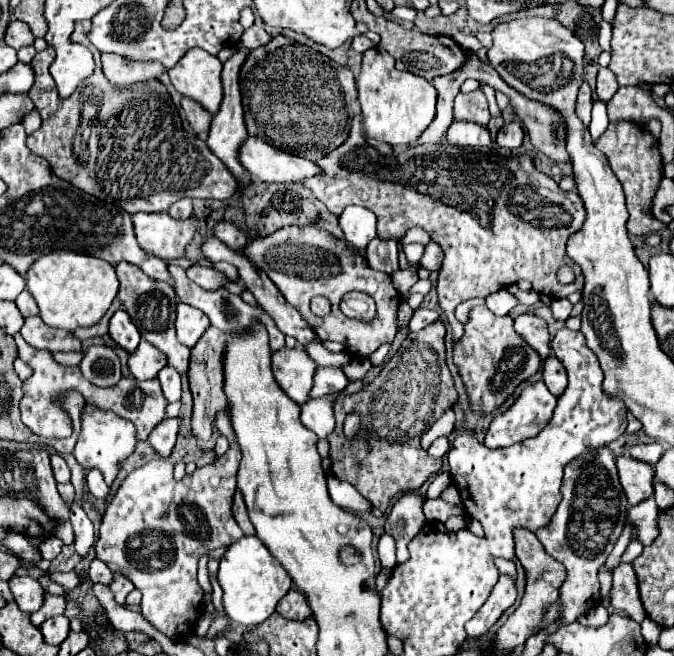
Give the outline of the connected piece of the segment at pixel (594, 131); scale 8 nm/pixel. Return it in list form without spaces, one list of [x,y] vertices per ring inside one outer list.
[[[596,100],[594,108],[592,108],[592,122],[590,122],[592,138],[596,140],[606,130],[608,124],[610,124],[610,120],[608,120],[608,114],[606,114],[606,104],[602,100]]]

